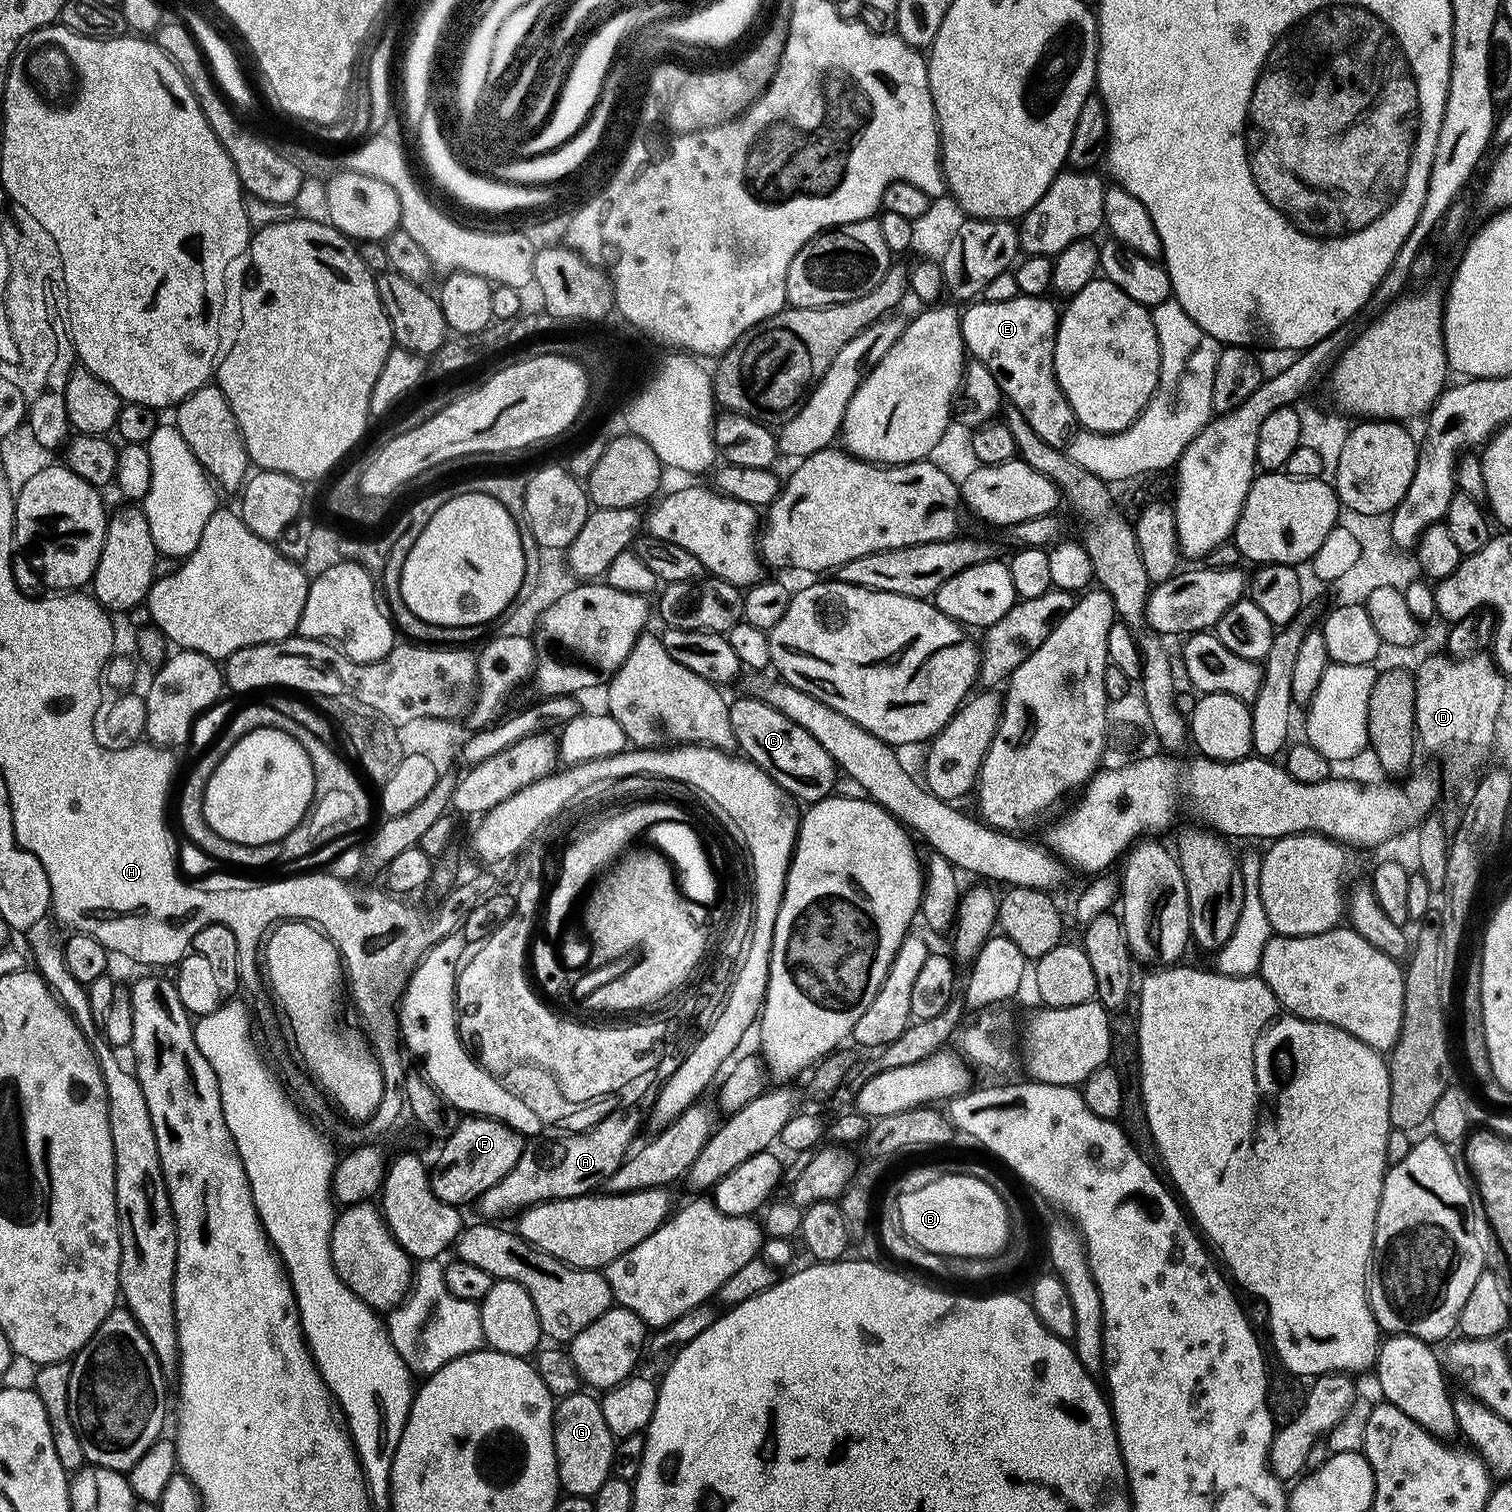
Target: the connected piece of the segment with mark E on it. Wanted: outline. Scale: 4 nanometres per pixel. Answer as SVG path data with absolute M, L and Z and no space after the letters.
M1018 295L1008 302L990 303L978 300L967 305L961 313L960 329L967 353L980 360L998 382L1005 399L1019 408L1042 441L1063 449L1069 442L1075 425L1075 416L1058 386L1054 370L1054 346L1059 313L1047 297Z

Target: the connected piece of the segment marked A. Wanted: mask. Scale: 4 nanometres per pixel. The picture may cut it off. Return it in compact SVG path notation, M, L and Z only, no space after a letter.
M612 1112L609 1116L601 1115L592 1128L582 1132L568 1130L565 1136L556 1136L553 1140L529 1139L514 1170L510 1170L510 1174L506 1174L498 1186L490 1186L490 1190L480 1196L478 1207L484 1215L481 1217L488 1222L500 1222L503 1216L515 1217L535 1204L578 1198L603 1189L606 1178L610 1178L610 1174L622 1166L630 1149L637 1143L636 1135L639 1132L638 1113Z

